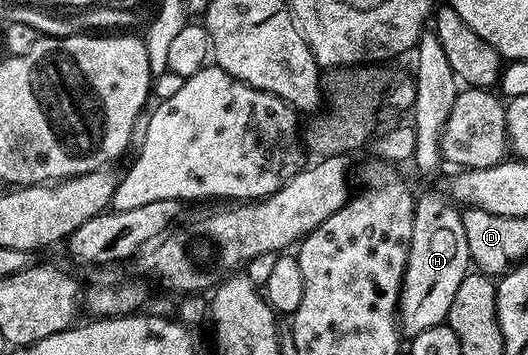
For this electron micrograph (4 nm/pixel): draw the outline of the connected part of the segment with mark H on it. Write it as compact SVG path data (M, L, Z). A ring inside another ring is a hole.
M444 192L441 193L425 193L422 197L420 194L413 207L411 243L407 251L407 267L401 280L401 298L397 304L399 328L409 339L419 335L419 331L427 331L427 327L446 324L451 311L451 303L455 299L455 290L471 271L467 235L463 231L463 219L461 218L462 210Z

